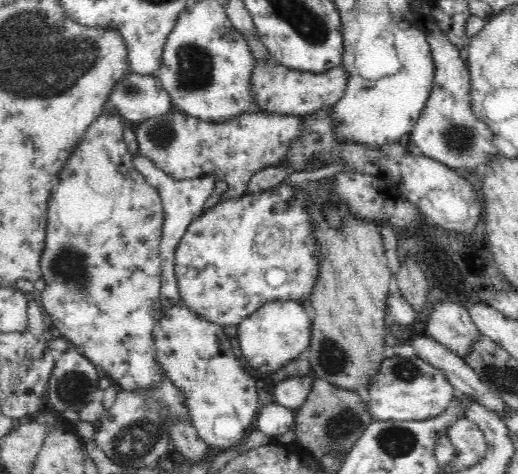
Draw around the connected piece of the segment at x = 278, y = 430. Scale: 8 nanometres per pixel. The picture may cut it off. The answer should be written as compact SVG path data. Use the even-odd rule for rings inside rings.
M273 402L258 411L253 428L275 439L293 429L294 425L295 412Z

